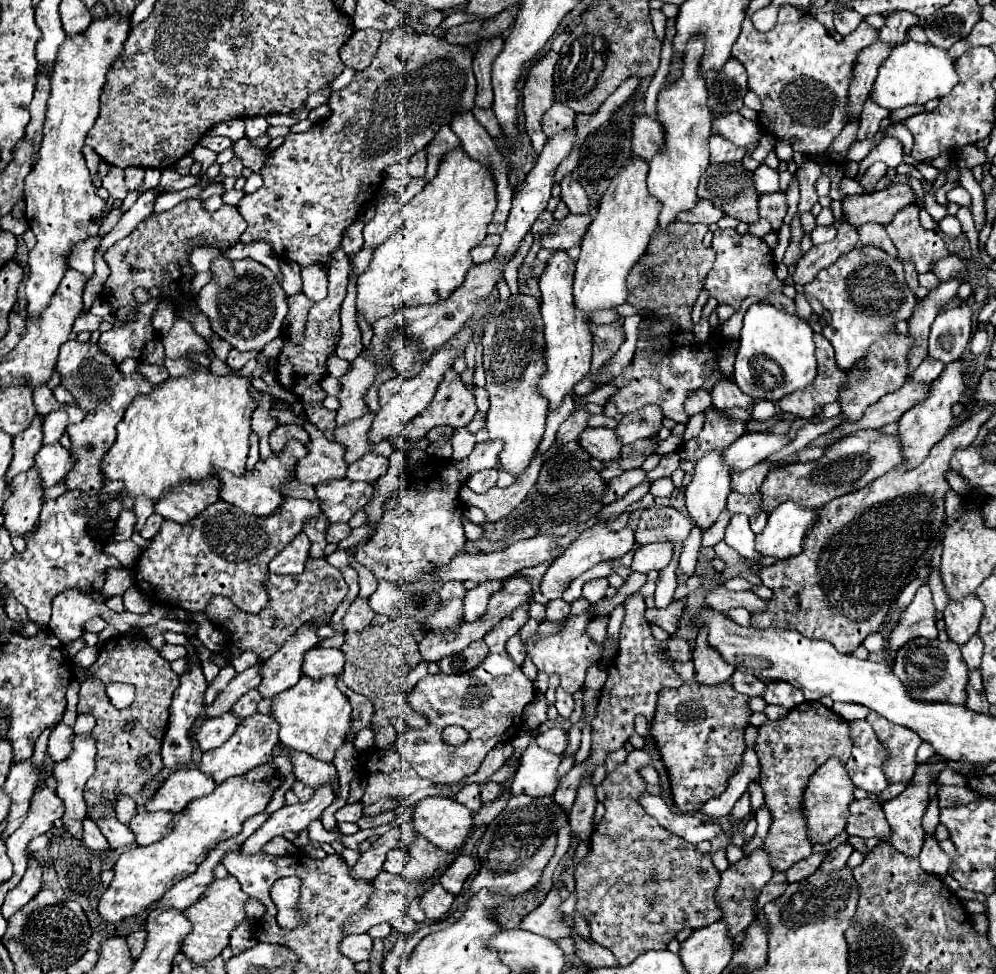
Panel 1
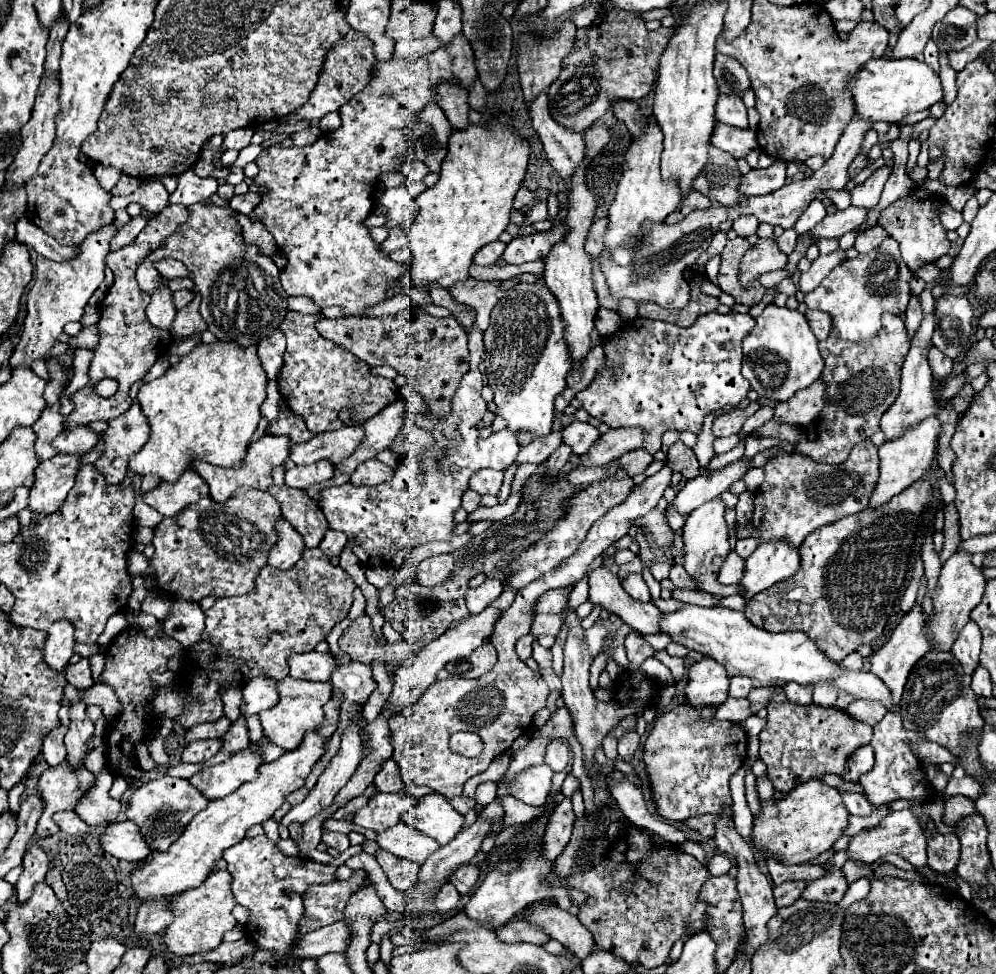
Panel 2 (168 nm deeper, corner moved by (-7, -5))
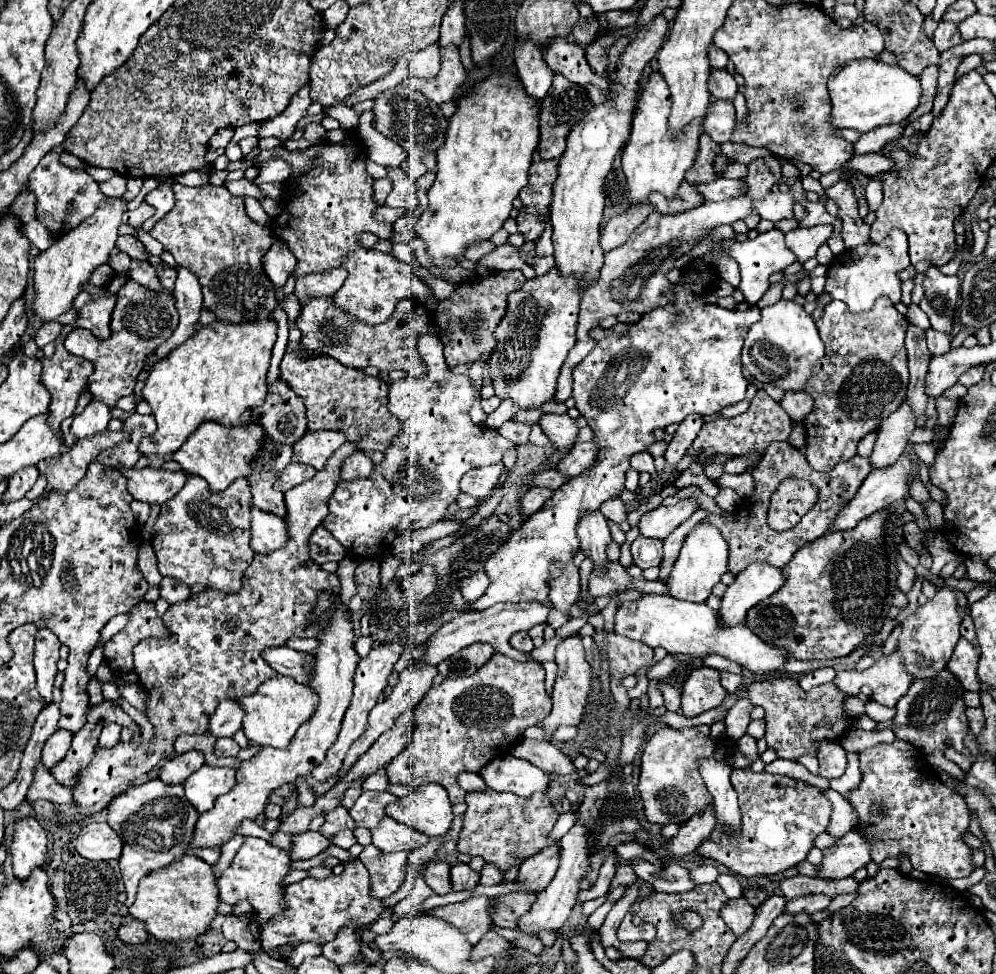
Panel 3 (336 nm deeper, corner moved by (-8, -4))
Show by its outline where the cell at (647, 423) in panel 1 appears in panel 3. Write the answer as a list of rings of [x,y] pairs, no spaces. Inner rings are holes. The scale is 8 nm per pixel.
[[[578,442],[556,464],[556,470],[566,478],[574,478],[574,476],[580,476],[584,470],[588,470],[594,462],[596,462],[596,444],[594,442]]]

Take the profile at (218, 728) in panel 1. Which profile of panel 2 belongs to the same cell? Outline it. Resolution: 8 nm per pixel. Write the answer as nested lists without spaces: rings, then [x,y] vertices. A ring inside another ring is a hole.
[[[199,739],[193,743],[187,743],[187,747],[181,753],[183,763],[203,763],[209,761],[213,755],[217,755],[223,747],[221,739]]]

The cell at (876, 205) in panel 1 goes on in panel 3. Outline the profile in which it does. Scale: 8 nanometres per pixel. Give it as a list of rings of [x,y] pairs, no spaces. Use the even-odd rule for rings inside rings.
[[[812,226],[812,228],[796,228],[786,234],[786,246],[794,252],[798,262],[806,262],[816,256],[816,250],[830,238],[832,226]]]

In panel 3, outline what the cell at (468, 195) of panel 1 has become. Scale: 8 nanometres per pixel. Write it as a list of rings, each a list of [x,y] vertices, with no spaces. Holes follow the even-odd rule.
[[[496,70],[486,80],[474,84],[474,88],[456,100],[458,110],[448,120],[446,142],[438,148],[438,172],[428,190],[428,208],[416,224],[418,236],[428,244],[428,254],[438,268],[456,266],[454,258],[460,258],[464,248],[474,240],[488,240],[502,228],[512,210],[512,200],[526,186],[532,154],[540,138],[540,100],[526,94],[522,82]]]

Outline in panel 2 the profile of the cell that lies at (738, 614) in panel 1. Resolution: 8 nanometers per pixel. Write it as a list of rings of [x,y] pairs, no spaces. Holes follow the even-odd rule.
[[[736,594],[723,598],[723,600],[719,603],[718,606],[727,607],[743,612],[745,609],[745,604],[745,599],[742,596]]]

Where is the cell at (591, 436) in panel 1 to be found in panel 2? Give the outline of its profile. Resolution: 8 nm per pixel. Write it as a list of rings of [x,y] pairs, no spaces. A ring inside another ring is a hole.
[[[573,421],[569,427],[563,429],[563,443],[571,445],[575,455],[587,453],[601,437],[601,431],[597,427],[591,427],[589,423]]]

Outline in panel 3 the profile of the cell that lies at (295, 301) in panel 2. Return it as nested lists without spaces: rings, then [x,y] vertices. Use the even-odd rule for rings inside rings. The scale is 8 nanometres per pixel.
[[[342,268],[338,270],[328,270],[326,274],[306,274],[302,278],[296,280],[296,290],[294,294],[304,300],[310,296],[332,296],[336,288],[340,288],[340,284],[344,284],[346,272]]]

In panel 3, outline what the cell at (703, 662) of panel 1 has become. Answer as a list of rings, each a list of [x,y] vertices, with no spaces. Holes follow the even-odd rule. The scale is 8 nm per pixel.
[[[698,666],[682,686],[682,714],[694,718],[712,710],[724,702],[726,694],[728,692],[720,684],[720,672],[708,666]]]

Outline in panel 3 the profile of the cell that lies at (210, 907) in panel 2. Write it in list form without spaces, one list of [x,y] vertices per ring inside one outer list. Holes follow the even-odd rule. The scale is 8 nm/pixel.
[[[184,854],[180,860],[174,860],[140,880],[136,902],[128,908],[128,912],[132,918],[144,922],[148,934],[156,940],[188,940],[198,938],[208,930],[218,904],[220,898],[212,866],[194,854]]]

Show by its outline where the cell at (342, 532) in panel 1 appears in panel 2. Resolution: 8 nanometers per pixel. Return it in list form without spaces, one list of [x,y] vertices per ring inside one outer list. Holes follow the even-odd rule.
[[[327,531],[319,549],[327,555],[327,557],[335,557],[341,553],[341,549],[347,543],[347,535],[343,531]]]

